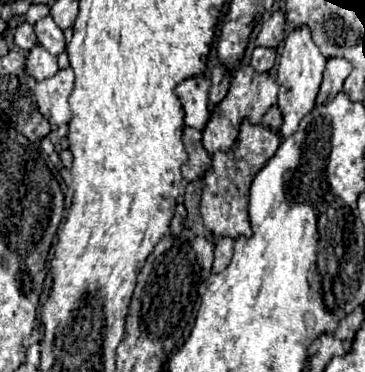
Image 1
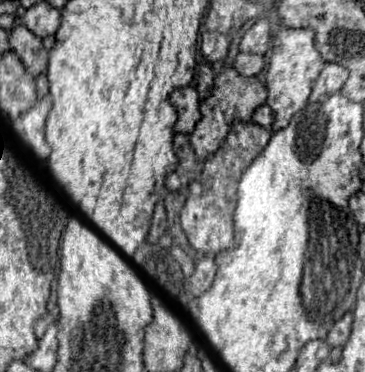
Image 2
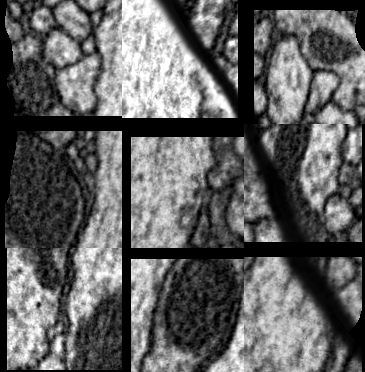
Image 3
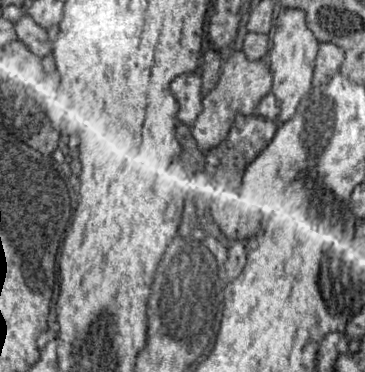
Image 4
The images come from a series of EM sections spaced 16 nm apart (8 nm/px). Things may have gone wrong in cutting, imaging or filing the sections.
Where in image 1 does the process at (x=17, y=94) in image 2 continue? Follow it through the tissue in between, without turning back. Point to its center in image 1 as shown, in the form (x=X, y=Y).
(x=42, y=66)

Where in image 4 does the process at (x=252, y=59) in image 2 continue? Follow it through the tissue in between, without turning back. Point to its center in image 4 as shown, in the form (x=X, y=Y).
(x=254, y=47)

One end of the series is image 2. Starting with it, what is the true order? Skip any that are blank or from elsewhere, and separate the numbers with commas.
2, 4, 3, 1

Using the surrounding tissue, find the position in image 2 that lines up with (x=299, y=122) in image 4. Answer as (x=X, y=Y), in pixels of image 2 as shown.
(x=291, y=134)

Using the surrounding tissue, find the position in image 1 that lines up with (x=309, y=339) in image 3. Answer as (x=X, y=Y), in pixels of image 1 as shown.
(x=284, y=346)

